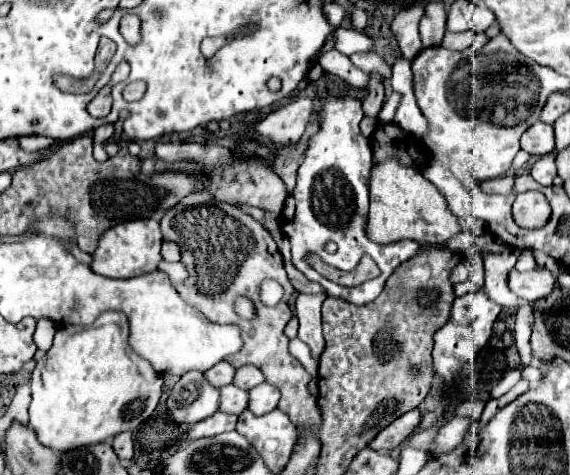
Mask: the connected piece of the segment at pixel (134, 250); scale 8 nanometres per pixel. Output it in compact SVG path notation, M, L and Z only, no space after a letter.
M143 219L143 221L127 221L115 225L111 231L107 231L93 253L93 265L91 269L99 275L113 277L113 279L129 279L135 275L143 275L157 269L157 263L161 261L161 229L155 219Z

